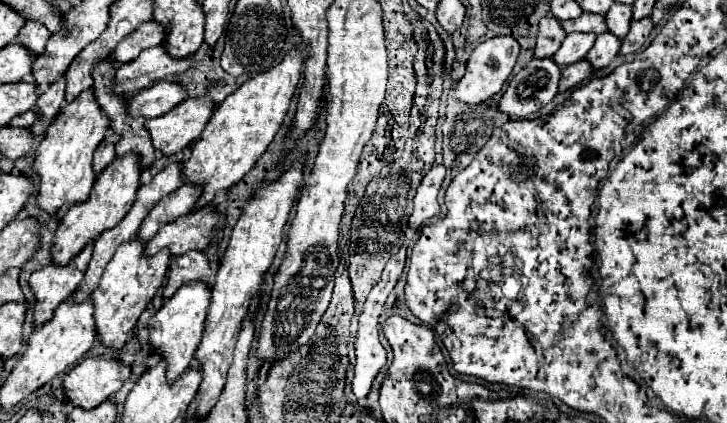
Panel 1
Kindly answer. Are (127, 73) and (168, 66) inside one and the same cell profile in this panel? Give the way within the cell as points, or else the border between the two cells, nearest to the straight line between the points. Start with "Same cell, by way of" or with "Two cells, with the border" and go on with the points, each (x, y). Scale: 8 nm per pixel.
Same cell, by way of (150, 63)

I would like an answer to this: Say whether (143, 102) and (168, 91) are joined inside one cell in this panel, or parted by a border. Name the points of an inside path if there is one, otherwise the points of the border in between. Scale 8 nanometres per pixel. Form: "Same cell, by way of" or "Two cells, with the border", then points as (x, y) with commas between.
Same cell, by way of (154, 95)

